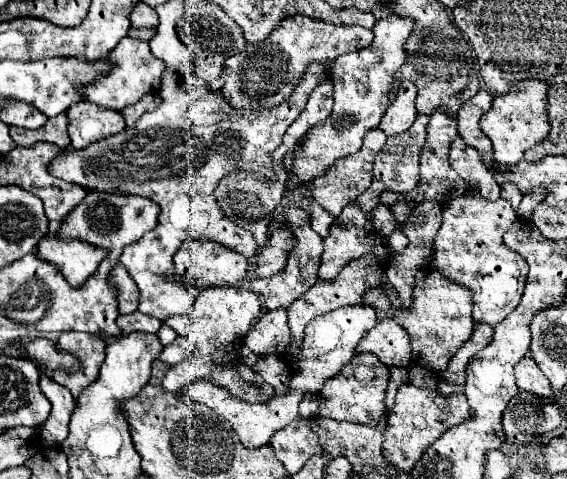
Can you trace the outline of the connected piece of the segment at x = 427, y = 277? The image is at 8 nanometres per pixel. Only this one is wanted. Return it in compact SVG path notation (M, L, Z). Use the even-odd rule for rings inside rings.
M423 267L417 273L413 303L415 303L415 311L411 311L411 315L403 315L403 311L397 311L393 317L399 323L403 323L403 327L407 329L411 337L411 345L417 351L415 357L421 359L431 371L441 373L447 369L447 363L457 353L457 349L471 337L471 331L475 327L471 315L471 307L473 307L471 291L443 277L435 267Z

